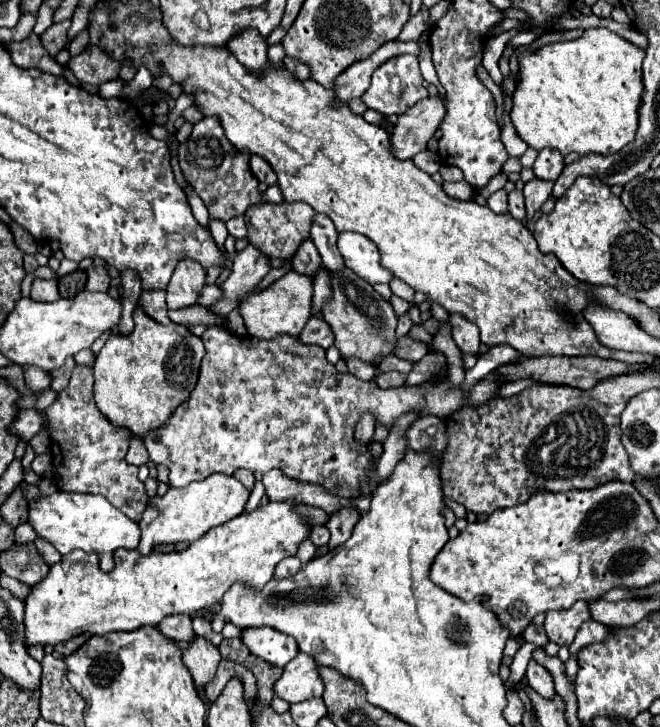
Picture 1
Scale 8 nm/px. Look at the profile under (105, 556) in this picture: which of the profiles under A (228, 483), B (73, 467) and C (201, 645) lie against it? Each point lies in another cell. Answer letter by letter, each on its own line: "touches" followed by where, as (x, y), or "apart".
A: touches (140, 535)
B: touches (104, 497)
C: apart

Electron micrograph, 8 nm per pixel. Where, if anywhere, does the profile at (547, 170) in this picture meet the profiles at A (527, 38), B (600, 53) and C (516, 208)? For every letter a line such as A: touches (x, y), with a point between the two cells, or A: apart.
A: apart
B: touches (553, 148)
C: apart

